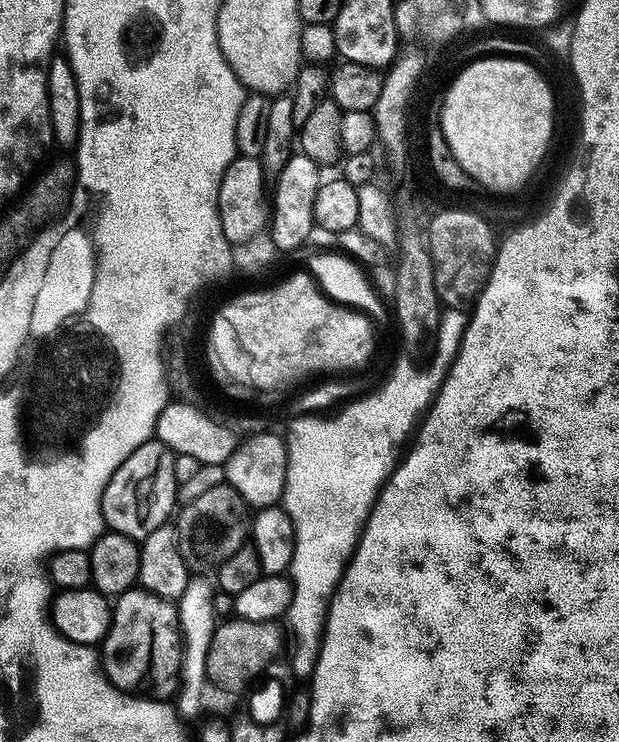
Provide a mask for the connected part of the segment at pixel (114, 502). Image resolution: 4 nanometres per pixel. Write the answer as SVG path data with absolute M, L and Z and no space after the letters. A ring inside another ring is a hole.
M153 438L147 440L142 446L138 446L138 450L134 450L134 454L130 454L130 458L126 458L126 462L122 462L122 466L118 466L118 470L114 470L106 490L102 494L102 514L105 525L111 531L126 534L132 540L142 542L154 530L158 530L158 526L169 523L178 504L178 485L174 474L176 458L176 453L170 451L161 440Z

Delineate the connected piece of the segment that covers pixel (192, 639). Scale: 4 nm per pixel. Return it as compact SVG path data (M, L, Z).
M196 576L189 579L186 590L178 601L180 617L180 634L182 651L180 653L180 675L178 691L174 696L174 707L181 717L196 716L204 704L204 688L206 689L206 654L210 650L210 638L214 638L214 630L218 623L218 615L212 605L214 593L213 583L207 577Z

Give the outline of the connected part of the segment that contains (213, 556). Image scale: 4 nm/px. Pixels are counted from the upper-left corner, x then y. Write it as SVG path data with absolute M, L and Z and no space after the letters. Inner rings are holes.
M226 482L214 486L214 490L206 490L206 494L194 498L194 502L184 504L179 512L174 520L176 543L180 546L180 553L189 573L215 573L222 562L226 562L230 554L245 547L249 539L250 505L244 501L242 494L238 494L238 490L234 490Z

